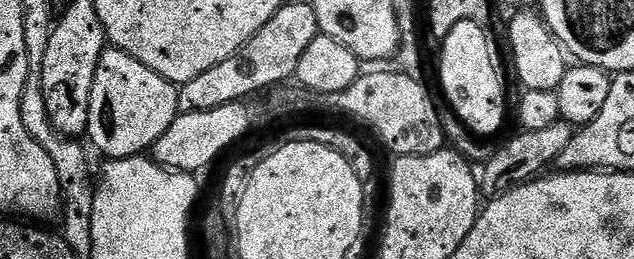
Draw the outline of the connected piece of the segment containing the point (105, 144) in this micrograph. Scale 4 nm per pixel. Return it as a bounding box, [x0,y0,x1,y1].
[87,48,179,159]

